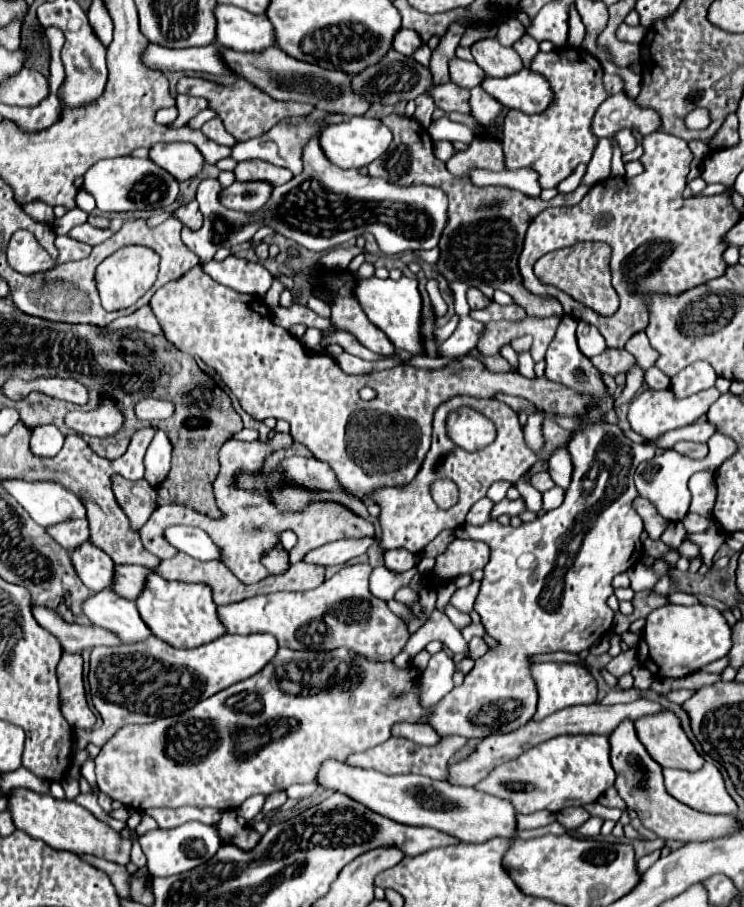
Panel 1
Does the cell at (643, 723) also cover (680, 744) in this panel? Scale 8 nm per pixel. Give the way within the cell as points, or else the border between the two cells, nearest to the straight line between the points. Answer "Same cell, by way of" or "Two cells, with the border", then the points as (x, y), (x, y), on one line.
Same cell, by way of (667, 724)

